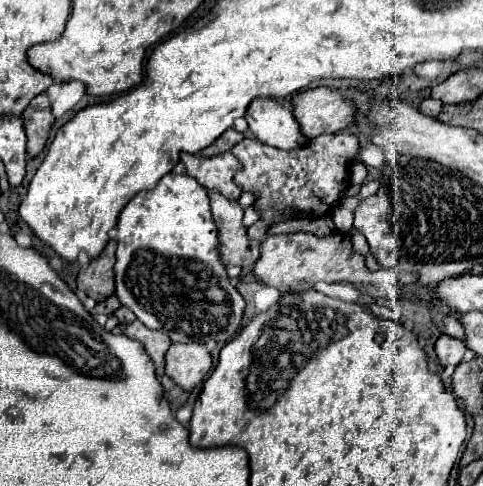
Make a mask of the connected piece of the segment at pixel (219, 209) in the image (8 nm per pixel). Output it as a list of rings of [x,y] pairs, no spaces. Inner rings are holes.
[[[211,193],[211,213],[219,229],[223,263],[239,267],[255,265],[259,259],[259,241],[247,237],[247,227],[243,225],[243,207],[239,201],[221,197],[221,193]]]

